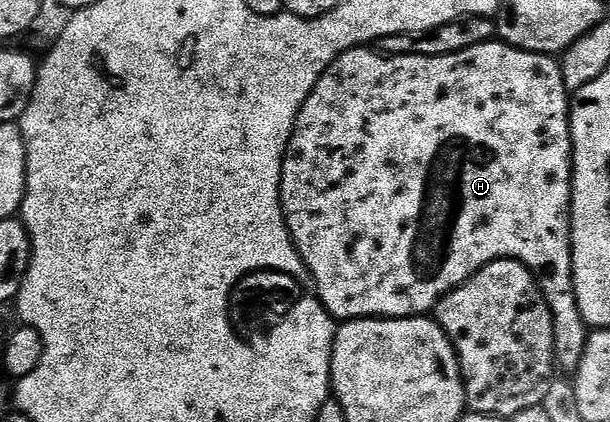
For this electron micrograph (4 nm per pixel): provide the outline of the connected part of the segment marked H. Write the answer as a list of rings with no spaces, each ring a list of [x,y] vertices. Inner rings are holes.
[[[499,40],[471,46],[450,56],[434,56],[433,58],[430,56],[410,56],[409,54],[389,56],[372,48],[357,48],[347,50],[338,60],[334,60],[334,64],[320,77],[318,84],[314,84],[306,104],[302,104],[302,108],[298,112],[290,136],[290,144],[286,148],[286,156],[282,164],[282,176],[280,177],[280,207],[284,210],[284,223],[288,226],[292,242],[300,253],[300,259],[304,261],[304,266],[308,269],[308,276],[312,278],[315,297],[319,298],[325,310],[340,322],[349,322],[355,318],[419,318],[435,311],[436,306],[445,294],[449,294],[451,290],[458,288],[466,280],[470,280],[486,264],[496,262],[499,258],[512,258],[532,272],[540,286],[542,296],[550,308],[554,320],[554,352],[556,353],[557,367],[561,371],[575,372],[582,364],[582,356],[586,352],[590,328],[584,323],[584,317],[578,308],[578,300],[574,292],[574,276],[572,275],[572,229],[568,215],[568,206],[572,203],[572,137],[570,136],[569,109],[570,92],[562,80],[560,63],[555,57],[547,54],[535,54],[529,50],[519,50],[513,46],[507,46],[505,42]]]

